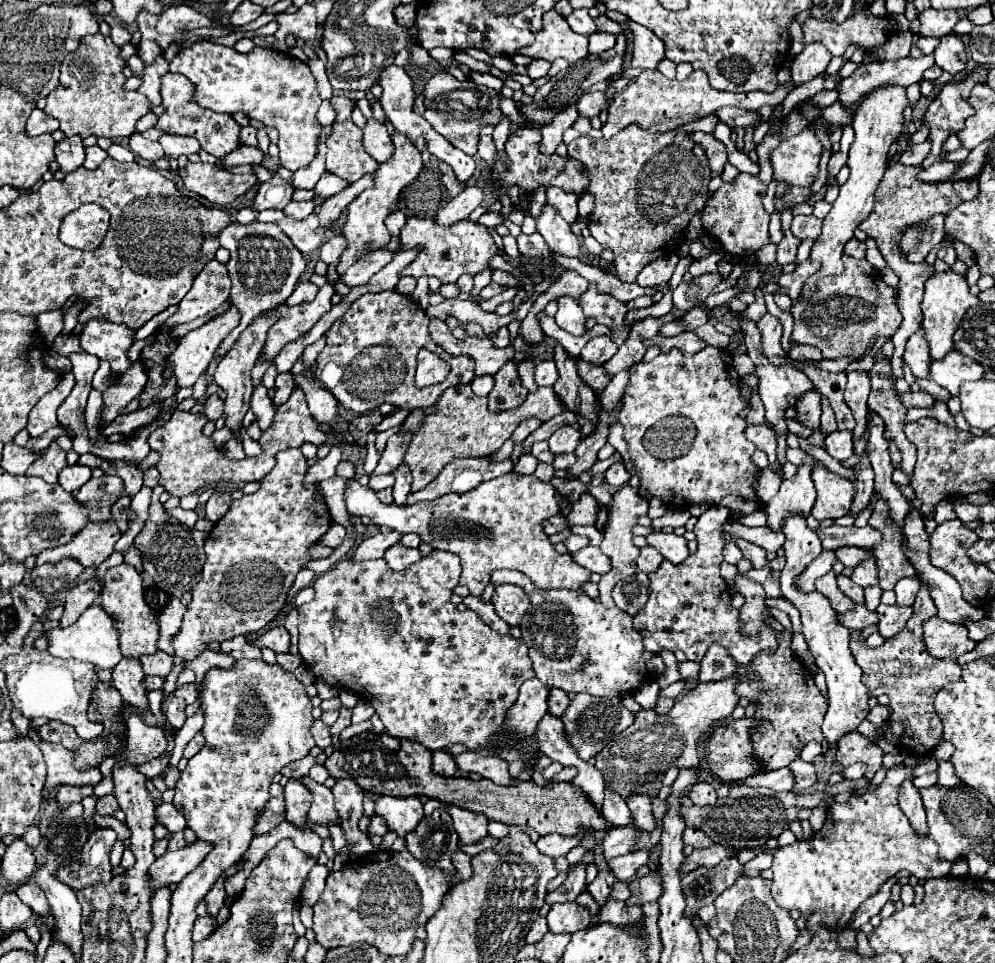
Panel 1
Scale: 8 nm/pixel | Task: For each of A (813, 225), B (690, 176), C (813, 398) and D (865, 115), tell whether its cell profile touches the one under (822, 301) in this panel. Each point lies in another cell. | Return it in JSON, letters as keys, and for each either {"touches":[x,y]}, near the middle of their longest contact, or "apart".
{"A":"apart","B":"apart","C":"apart","D":{"touches":[824,277]}}

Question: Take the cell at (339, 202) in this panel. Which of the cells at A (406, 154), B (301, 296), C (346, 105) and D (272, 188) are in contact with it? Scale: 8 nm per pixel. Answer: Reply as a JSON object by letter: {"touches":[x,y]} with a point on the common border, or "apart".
{"A":{"touches":[361,191]},"B":"apart","C":{"touches":[361,177]},"D":"apart"}

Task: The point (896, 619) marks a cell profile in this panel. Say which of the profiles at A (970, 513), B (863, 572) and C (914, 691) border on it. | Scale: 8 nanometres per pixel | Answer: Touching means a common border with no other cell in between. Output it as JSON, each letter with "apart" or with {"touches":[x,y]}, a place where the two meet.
{"A":"apart","B":"apart","C":{"touches":[904,627]}}

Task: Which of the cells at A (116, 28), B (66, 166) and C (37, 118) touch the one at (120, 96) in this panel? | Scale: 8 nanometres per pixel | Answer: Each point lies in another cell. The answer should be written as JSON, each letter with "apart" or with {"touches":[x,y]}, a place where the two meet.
{"A":{"touches":[113,41]},"B":{"touches":[74,135]},"C":{"touches":[52,117]}}

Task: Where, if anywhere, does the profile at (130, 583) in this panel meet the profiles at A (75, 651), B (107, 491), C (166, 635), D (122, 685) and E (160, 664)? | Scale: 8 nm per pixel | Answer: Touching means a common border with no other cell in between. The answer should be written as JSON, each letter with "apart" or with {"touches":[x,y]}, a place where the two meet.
{"A":{"touches":[113,626]},"B":"apart","C":{"touches":[157,631]},"D":{"touches":[130,658]},"E":{"touches":[147,653]}}

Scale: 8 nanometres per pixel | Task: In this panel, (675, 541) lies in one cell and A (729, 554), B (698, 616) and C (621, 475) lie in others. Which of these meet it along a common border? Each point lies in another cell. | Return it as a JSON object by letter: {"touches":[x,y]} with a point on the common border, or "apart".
{"A":"apart","B":{"touches":[677,563]},"C":"apart"}

